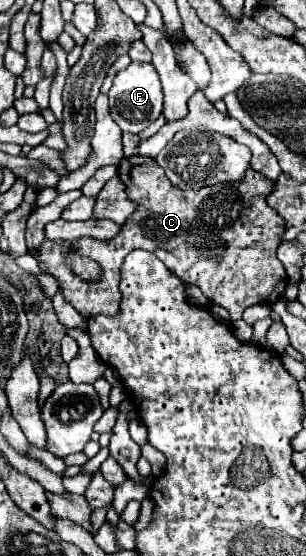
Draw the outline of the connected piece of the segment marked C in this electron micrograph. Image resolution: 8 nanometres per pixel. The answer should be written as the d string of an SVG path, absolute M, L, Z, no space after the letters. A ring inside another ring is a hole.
M132 155L120 161L118 177L126 185L126 195L136 203L136 209L116 237L108 241L82 237L62 243L46 239L38 247L48 273L58 279L66 301L82 317L98 313L116 315L120 303L120 265L134 249L156 253L156 257L160 257L160 261L184 283L198 285L212 303L224 307L232 321L242 319L246 307L258 303L272 305L284 295L288 277L284 265L276 257L276 249L282 243L286 221L268 207L266 195L272 191L272 181L262 173L248 169L240 181L224 181L198 191L182 191L170 183L154 159ZM70 255L94 259L102 269L102 277L96 281L80 279L68 269L66 257Z

